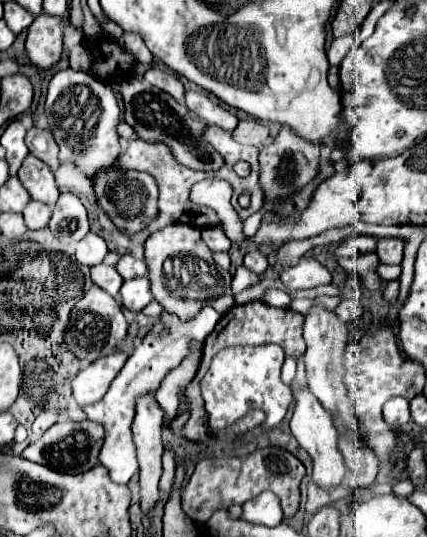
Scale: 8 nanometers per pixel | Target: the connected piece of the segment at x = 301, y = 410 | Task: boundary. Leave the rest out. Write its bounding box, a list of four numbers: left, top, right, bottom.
[290,388,346,488]

